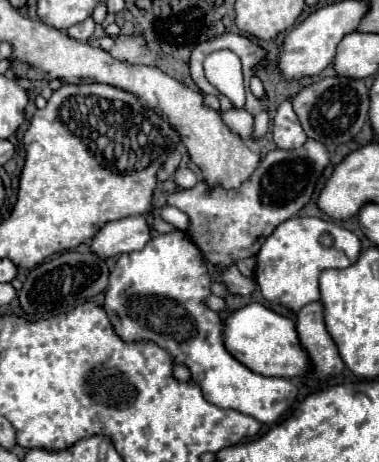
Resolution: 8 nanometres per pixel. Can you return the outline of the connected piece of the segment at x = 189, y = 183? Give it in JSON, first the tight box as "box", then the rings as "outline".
{"box":[175,167,197,189],"outline":[[[179,167],[175,173],[175,183],[179,189],[191,189],[197,183],[197,175],[189,167]]]}

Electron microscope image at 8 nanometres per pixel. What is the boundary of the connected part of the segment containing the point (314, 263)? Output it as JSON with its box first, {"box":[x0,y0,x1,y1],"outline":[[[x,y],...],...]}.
{"box":[255,217,361,311],"outline":[[[293,217],[281,223],[263,243],[257,255],[255,279],[265,299],[277,301],[291,311],[319,299],[319,275],[325,269],[349,267],[361,253],[361,241],[349,229],[321,217]]]}

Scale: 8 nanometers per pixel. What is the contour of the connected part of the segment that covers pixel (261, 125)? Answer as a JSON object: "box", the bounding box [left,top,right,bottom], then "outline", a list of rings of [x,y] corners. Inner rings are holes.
{"box":[253,113,269,139],"outline":[[[259,113],[259,115],[255,117],[253,139],[261,139],[261,137],[267,133],[267,127],[269,127],[269,117],[267,117],[267,113]]]}

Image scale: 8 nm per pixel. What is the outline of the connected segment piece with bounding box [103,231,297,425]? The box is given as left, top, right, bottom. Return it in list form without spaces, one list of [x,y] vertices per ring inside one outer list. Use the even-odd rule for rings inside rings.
[[[177,231],[177,233],[167,233],[167,235],[153,235],[151,241],[145,245],[145,249],[125,253],[117,259],[109,275],[109,289],[105,293],[103,307],[115,331],[125,341],[153,341],[159,347],[167,349],[173,355],[175,363],[185,363],[191,369],[191,379],[201,385],[207,401],[215,403],[217,407],[225,407],[225,409],[229,407],[239,413],[251,415],[259,423],[267,423],[267,425],[279,423],[297,399],[297,385],[293,393],[291,379],[263,377],[259,373],[249,371],[235,357],[231,357],[231,353],[223,345],[223,337],[221,337],[223,323],[219,315],[211,311],[209,307],[205,307],[203,303],[209,295],[211,295],[211,277],[207,273],[205,261],[199,249],[193,245],[193,241]]]

